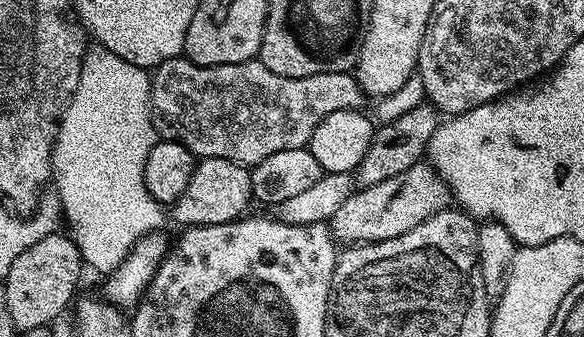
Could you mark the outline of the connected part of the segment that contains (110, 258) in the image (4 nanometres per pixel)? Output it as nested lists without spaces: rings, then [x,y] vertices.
[[[93,44],[84,50],[78,87],[74,87],[74,95],[68,100],[68,106],[60,117],[56,142],[52,148],[51,184],[56,185],[54,196],[60,201],[63,224],[78,247],[81,262],[87,268],[89,265],[97,269],[101,275],[113,273],[143,237],[165,228],[165,206],[156,201],[150,191],[146,191],[144,178],[146,157],[158,140],[152,125],[151,89],[149,70],[134,67],[134,63],[118,59],[114,51]]]

